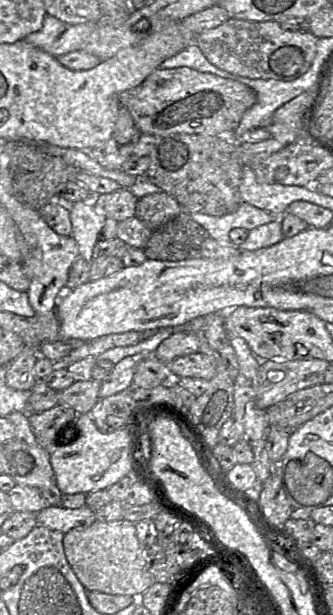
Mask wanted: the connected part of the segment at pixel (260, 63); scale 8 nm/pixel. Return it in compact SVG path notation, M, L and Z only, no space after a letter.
M230 19L194 38L206 59L231 74L250 79L292 81L310 68L316 55L316 38L311 32L283 30L276 21L252 22Z

